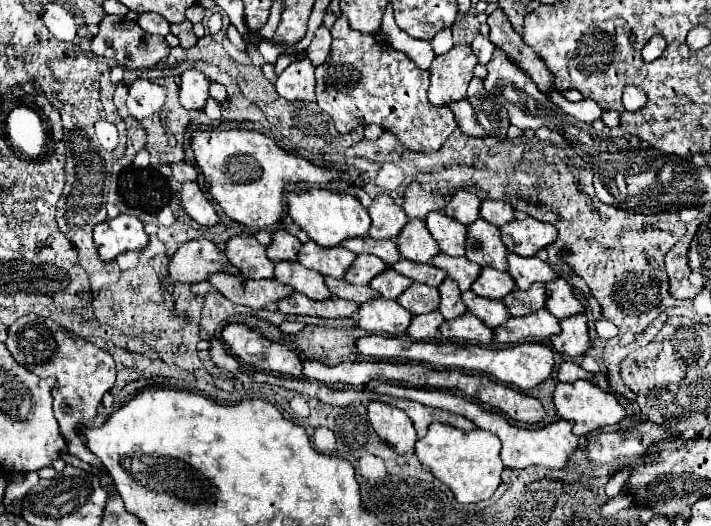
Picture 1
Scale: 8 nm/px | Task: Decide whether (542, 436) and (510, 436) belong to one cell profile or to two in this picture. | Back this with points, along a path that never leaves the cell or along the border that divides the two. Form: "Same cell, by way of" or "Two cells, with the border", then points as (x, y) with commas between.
Same cell, by way of (525, 438)

